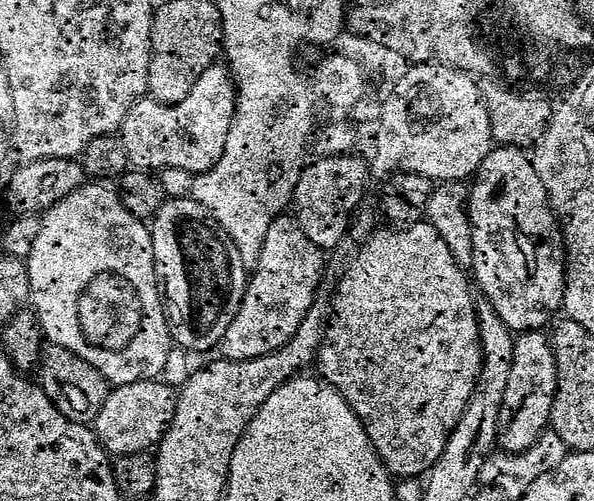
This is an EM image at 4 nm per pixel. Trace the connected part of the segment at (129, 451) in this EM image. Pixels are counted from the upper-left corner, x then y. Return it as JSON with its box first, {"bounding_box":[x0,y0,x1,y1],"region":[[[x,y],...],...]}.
{"bounding_box":[93,378,176,456],"region":[[[158,378],[138,379],[112,386],[105,397],[105,405],[101,405],[93,421],[95,436],[108,456],[137,455],[154,448],[171,424],[176,394],[176,388]]]}

